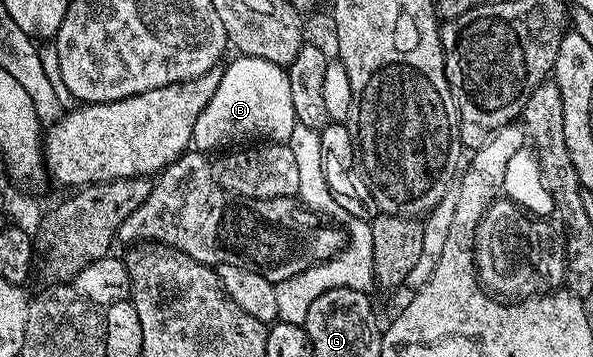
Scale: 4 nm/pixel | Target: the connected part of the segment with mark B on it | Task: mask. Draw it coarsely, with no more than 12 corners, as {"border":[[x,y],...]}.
{"border":[[236,55],[191,129],[211,154],[248,136],[287,142],[285,68]]}

